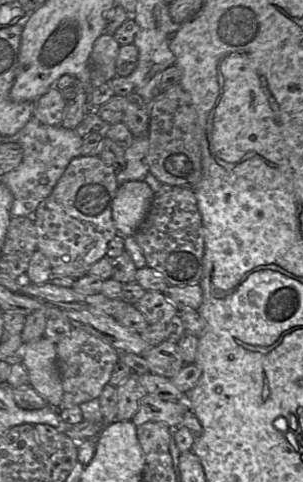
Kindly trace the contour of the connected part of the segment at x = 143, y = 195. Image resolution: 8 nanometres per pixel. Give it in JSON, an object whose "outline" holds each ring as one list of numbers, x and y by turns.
{"outline":[[131,180,118,185,112,203,112,218,118,235,133,236,145,219,154,192,144,180]]}

